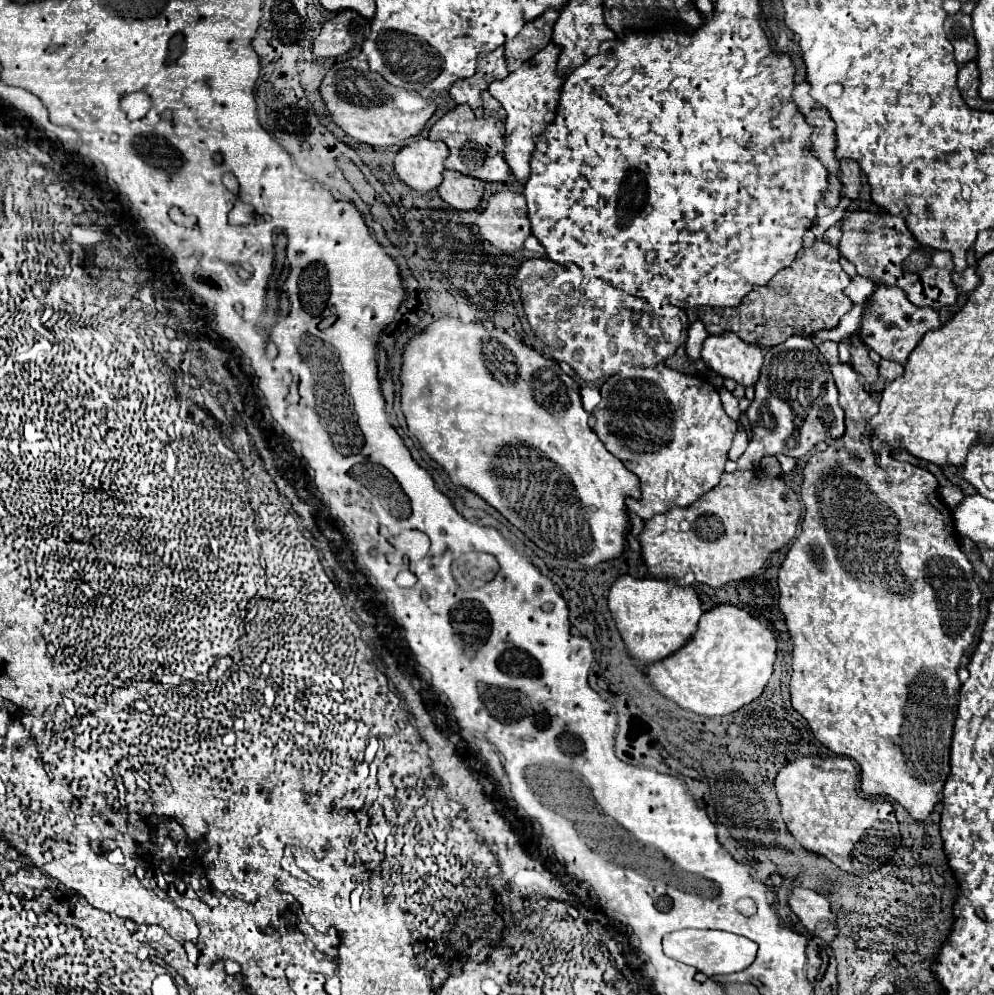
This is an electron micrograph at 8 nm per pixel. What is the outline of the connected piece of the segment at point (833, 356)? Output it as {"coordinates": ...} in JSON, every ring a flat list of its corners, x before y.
{"coordinates":[[822,341,822,343,818,345,818,349,820,349,820,353,828,359,828,363,838,361,838,343,834,343,834,341]]}

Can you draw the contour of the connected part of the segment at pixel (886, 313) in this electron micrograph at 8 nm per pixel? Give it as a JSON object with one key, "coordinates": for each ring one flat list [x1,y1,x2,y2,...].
{"coordinates":[[880,285,874,289,874,293,864,303,860,339,868,349,874,349,882,359,890,359,890,361,904,365,912,349,924,337,924,333,930,329,938,329,938,327,940,327,940,317,934,309,916,307,908,301,902,289]]}

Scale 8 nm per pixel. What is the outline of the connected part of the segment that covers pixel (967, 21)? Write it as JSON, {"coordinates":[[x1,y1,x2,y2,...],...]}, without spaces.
{"coordinates":[[958,11,954,15,948,15,944,19,944,31,954,45,954,59,958,65,964,65,972,59,976,59,976,39,972,31,972,19,964,11]]}

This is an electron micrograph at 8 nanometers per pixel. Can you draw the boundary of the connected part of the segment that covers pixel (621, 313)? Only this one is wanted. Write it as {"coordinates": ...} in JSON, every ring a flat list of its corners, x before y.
{"coordinates":[[550,259,524,261,516,277,522,281,524,311,534,335,542,339,542,351,558,363,566,361,584,381,610,377,626,363,656,365,686,341,686,313,670,303,644,301,604,281,586,281,578,269,562,269]]}

